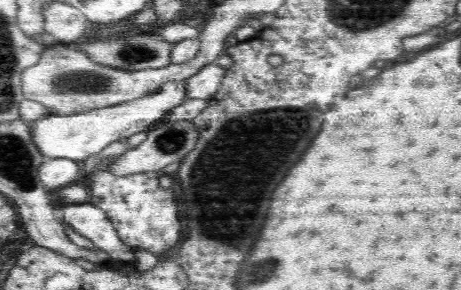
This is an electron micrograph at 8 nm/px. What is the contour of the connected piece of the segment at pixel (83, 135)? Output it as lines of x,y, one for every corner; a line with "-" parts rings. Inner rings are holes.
169,81
157,92
115,106
70,115
50,113
32,123
32,140
44,156
54,159
68,158
81,163
87,157
102,152
114,141
125,140
139,131
147,132
155,122
161,123
171,109
186,100
186,82

